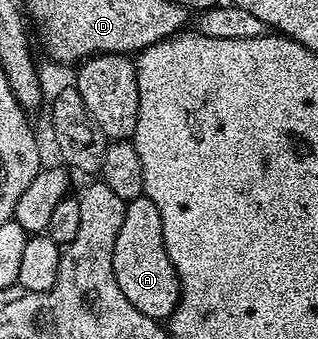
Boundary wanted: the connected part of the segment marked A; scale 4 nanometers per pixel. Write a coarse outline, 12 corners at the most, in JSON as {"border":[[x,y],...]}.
{"border":[[126,201],[113,274],[141,314],[163,322],[179,304],[161,214]]}

